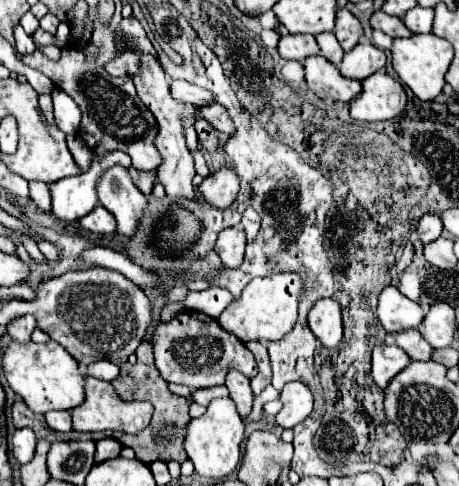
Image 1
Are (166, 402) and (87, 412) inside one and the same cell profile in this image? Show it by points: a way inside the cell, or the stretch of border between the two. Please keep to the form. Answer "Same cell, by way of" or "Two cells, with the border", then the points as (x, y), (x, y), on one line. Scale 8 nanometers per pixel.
Two cells, with the border (86, 432), (116, 430), (127, 434), (136, 434), (146, 429), (150, 424), (153, 415), (151, 403), (149, 401), (136, 400), (123, 401), (111, 383)

